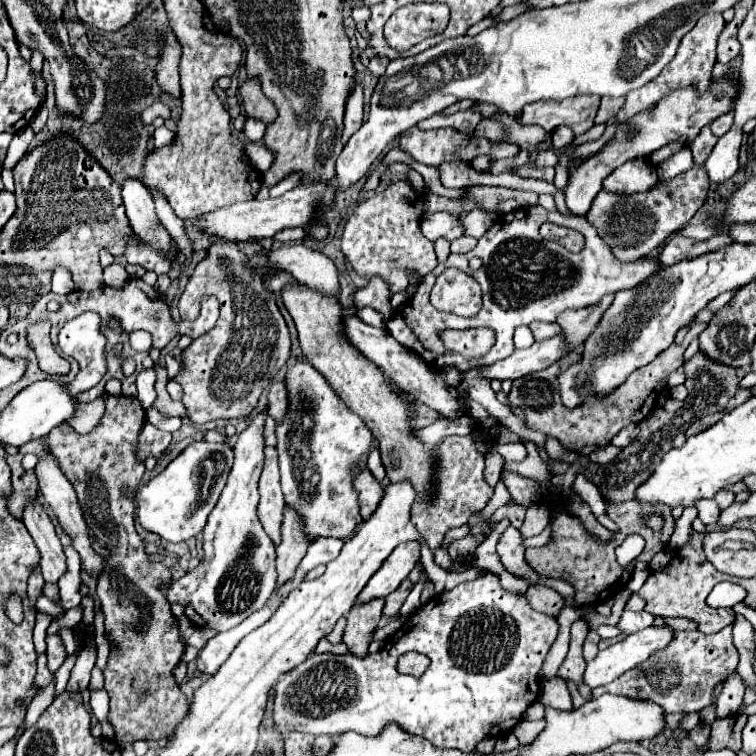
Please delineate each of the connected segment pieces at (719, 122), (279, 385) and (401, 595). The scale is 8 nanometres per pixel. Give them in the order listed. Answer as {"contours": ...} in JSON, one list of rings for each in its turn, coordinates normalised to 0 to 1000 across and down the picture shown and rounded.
{"contours":[[[[964,146],[962,151],[956,151],[956,153],[951,153],[948,159],[940,161],[940,172],[948,183],[954,183],[967,167],[970,167],[970,146]]],[[[377,503],[361,505],[358,516],[356,516],[356,548],[372,558],[380,550],[382,542],[382,521],[377,513]]],[[[533,767],[533,772],[530,772],[522,783],[517,783],[517,786],[509,791],[507,815],[525,815],[530,799],[536,796],[536,791],[538,791],[541,783],[544,783],[544,767]]]]}

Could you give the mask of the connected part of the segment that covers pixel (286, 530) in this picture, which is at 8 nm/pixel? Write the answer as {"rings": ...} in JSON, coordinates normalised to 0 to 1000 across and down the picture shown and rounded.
{"rings":[[[377,669],[372,693],[372,720],[366,722],[366,778],[388,765],[406,725],[409,709],[403,709],[401,685],[393,677],[388,677],[388,672]]]}

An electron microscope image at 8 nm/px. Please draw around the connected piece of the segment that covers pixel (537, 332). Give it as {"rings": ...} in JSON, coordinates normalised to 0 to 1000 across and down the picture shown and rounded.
{"rings":[[[705,426],[700,434],[705,437],[708,450],[718,450],[718,447],[726,447],[726,444],[731,444],[731,442],[742,439],[742,431],[739,431],[737,426],[731,426],[731,429],[716,429],[716,426]]]}

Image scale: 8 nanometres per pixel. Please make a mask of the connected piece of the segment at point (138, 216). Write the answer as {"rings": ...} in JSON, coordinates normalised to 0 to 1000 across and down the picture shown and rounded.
{"rings":[[[168,235],[160,246],[163,270],[168,275],[168,288],[173,302],[181,304],[194,320],[205,323],[210,331],[224,331],[224,310],[213,302],[210,288],[202,275],[200,251],[184,235]]]}

